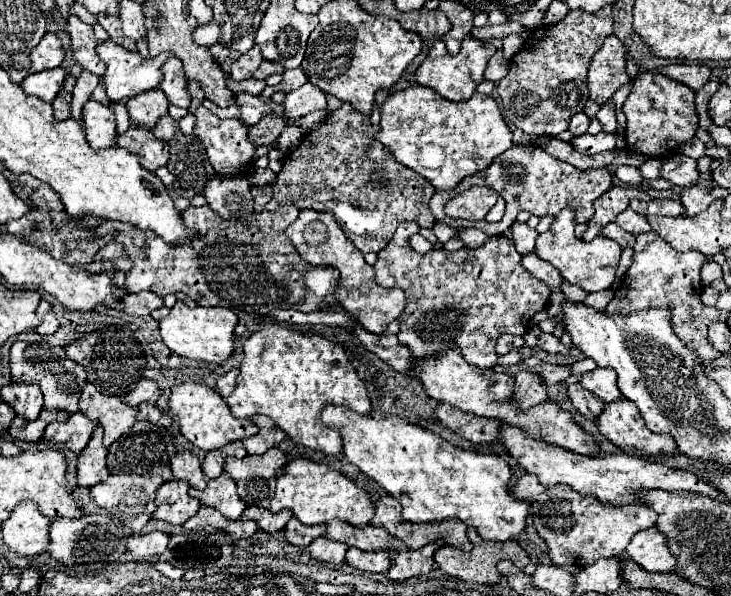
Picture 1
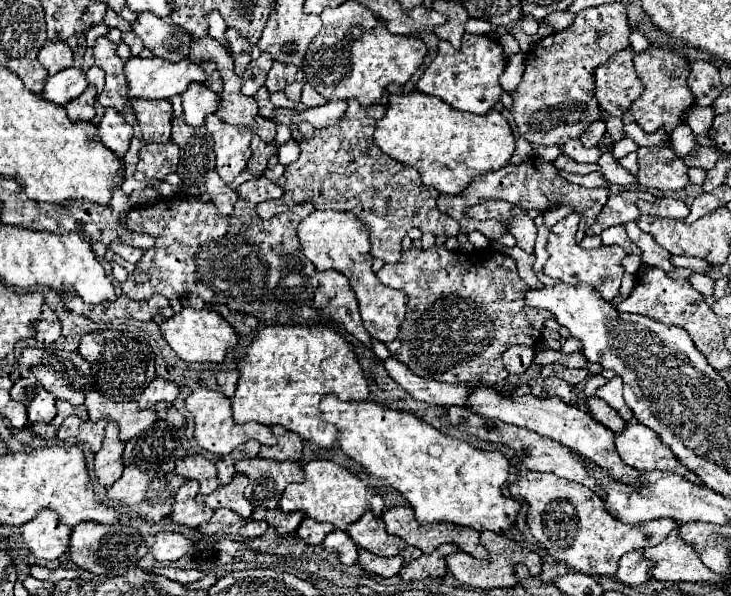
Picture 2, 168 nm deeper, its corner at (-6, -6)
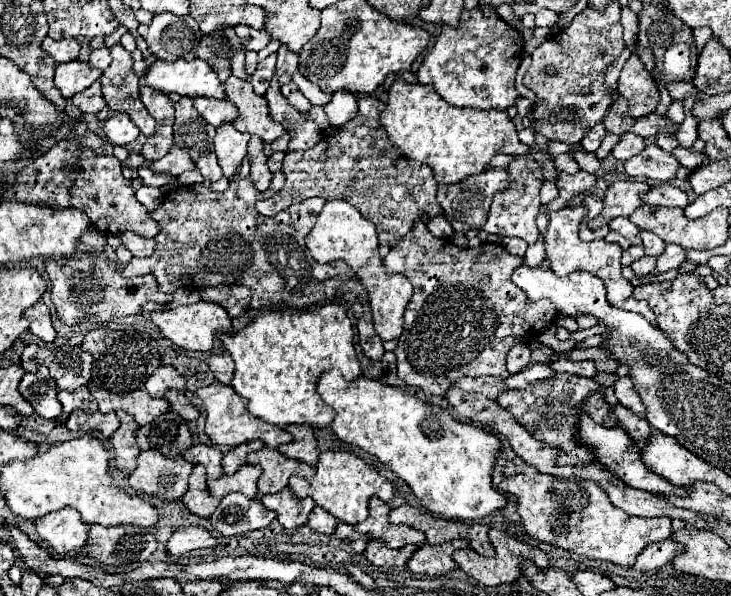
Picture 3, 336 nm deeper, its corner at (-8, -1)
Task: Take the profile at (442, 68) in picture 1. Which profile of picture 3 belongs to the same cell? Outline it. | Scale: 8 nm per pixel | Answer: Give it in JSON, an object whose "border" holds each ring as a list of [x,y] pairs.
{"border":[[[476,8],[472,12],[462,12],[458,28],[442,28],[442,34],[438,36],[438,42],[434,44],[432,52],[422,60],[418,68],[418,82],[420,84],[430,84],[434,90],[452,106],[470,106],[478,110],[506,110],[514,106],[514,100],[518,96],[518,90],[514,88],[514,74],[520,66],[520,60],[524,56],[522,48],[524,40],[522,34],[506,24],[494,8]]]}

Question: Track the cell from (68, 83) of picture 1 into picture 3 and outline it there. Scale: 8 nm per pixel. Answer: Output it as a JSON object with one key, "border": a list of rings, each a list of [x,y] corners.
{"border":[[[96,80],[92,86],[84,88],[78,94],[74,94],[72,104],[76,108],[80,108],[84,114],[98,114],[106,106],[106,102],[102,98],[102,92],[100,92],[100,82]]]}

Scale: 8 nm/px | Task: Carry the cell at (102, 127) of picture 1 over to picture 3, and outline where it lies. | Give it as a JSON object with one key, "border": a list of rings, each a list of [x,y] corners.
{"border":[[[114,114],[114,116],[110,116],[104,122],[104,134],[106,134],[106,140],[112,146],[128,146],[128,144],[132,144],[138,138],[140,130],[130,120],[130,116],[126,116],[126,114]]]}

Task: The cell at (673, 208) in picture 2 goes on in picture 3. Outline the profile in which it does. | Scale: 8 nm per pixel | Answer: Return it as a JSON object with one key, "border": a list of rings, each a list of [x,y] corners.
{"border":[[[670,184],[654,186],[646,194],[642,194],[642,200],[646,204],[654,204],[654,206],[676,206],[676,208],[686,208],[686,204],[688,204],[686,192],[682,192],[680,188],[674,188]]]}

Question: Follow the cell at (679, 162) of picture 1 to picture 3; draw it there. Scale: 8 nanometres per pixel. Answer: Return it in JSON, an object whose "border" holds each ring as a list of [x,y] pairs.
{"border":[[[656,144],[646,146],[640,154],[626,160],[626,164],[624,164],[624,170],[630,178],[638,178],[638,180],[650,178],[650,180],[658,180],[658,182],[674,180],[678,168],[680,168],[678,160]]]}

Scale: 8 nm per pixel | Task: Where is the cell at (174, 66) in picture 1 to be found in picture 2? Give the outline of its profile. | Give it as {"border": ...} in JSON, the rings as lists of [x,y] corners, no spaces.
{"border":[[[192,83],[182,95],[182,105],[186,123],[192,127],[200,127],[210,113],[216,113],[216,109],[220,107],[220,97],[208,87]]]}

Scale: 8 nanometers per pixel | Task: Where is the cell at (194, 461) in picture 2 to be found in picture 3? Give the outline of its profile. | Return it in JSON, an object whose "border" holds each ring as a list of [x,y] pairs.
{"border":[[[196,444],[180,454],[190,464],[204,464],[208,478],[220,478],[222,476],[222,458],[224,454],[216,448],[210,448],[206,444]]]}

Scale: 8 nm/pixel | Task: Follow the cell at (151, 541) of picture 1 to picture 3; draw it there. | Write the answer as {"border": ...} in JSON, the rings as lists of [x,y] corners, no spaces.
{"border":[[[188,526],[174,530],[174,534],[166,542],[166,552],[172,556],[182,556],[186,552],[210,546],[216,546],[216,538],[208,530],[198,526]]]}

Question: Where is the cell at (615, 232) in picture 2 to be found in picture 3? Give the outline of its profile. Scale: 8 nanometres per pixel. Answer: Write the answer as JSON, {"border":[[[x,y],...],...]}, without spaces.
{"border":[[[614,218],[614,220],[610,220],[608,226],[610,226],[610,230],[622,234],[632,246],[640,244],[640,240],[638,240],[638,226],[632,224],[628,218]]]}

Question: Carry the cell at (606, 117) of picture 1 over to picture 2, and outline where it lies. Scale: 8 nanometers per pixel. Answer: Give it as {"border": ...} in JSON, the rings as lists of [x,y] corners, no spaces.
{"border":[[[624,137],[624,139],[620,139],[618,143],[614,143],[614,157],[616,157],[616,159],[626,157],[628,153],[634,153],[636,149],[638,149],[638,145],[636,145],[632,139]]]}

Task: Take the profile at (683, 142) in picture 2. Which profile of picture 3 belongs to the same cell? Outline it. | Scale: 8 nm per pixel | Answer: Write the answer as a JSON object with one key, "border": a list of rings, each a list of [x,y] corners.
{"border":[[[674,100],[672,104],[670,104],[670,108],[668,108],[668,118],[674,122],[674,124],[682,124],[682,120],[684,120],[684,110],[682,110],[682,102],[678,102],[678,100]]]}

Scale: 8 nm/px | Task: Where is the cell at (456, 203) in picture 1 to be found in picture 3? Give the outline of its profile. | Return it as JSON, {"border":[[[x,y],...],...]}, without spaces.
{"border":[[[516,156],[506,169],[510,174],[512,184],[506,192],[500,192],[494,196],[488,222],[484,224],[484,230],[496,236],[516,236],[526,240],[528,244],[534,244],[538,240],[538,228],[536,228],[536,216],[540,210],[540,198],[538,190],[544,182],[542,168],[532,156]]]}

